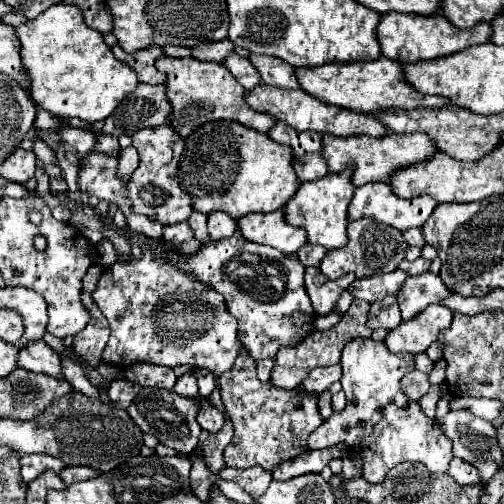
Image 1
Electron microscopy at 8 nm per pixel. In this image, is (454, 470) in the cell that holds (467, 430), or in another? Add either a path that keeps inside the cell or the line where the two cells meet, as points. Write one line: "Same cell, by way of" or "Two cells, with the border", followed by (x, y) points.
Two cells, with the border (455, 457), (465, 460), (470, 464), (473, 464), (473, 467), (476, 467), (477, 471), (480, 471), (481, 484)

